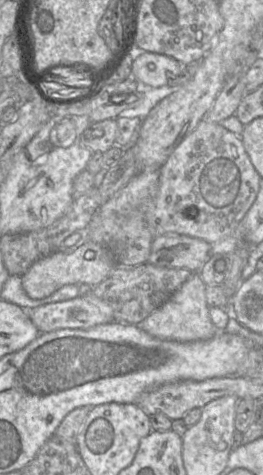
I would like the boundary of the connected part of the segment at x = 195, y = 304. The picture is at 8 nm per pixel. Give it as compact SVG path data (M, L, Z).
M193 272L163 305L152 312L139 326L148 334L162 340L193 342L213 338L218 330L210 318L205 289L206 284L199 272Z

